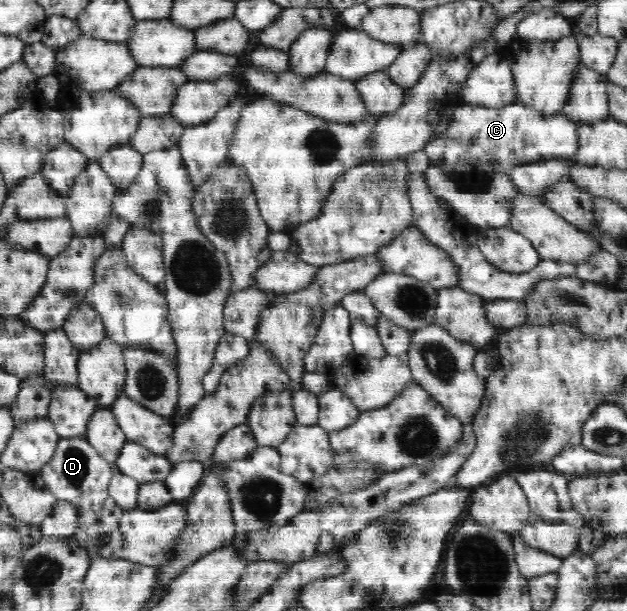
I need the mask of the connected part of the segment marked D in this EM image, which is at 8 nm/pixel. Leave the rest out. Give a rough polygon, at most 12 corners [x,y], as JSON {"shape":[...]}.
{"shape":[[60,438],[38,471],[77,509],[73,538],[91,556],[124,514],[112,467],[87,439]]}

